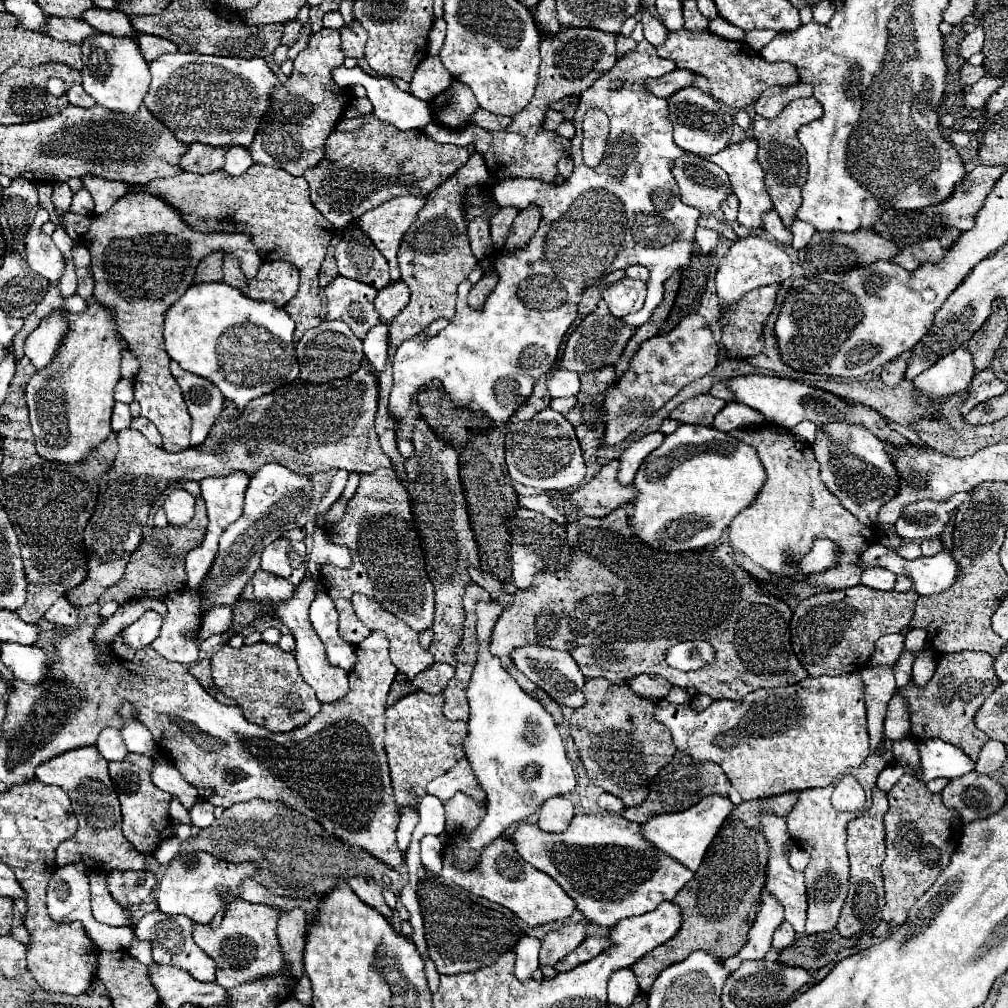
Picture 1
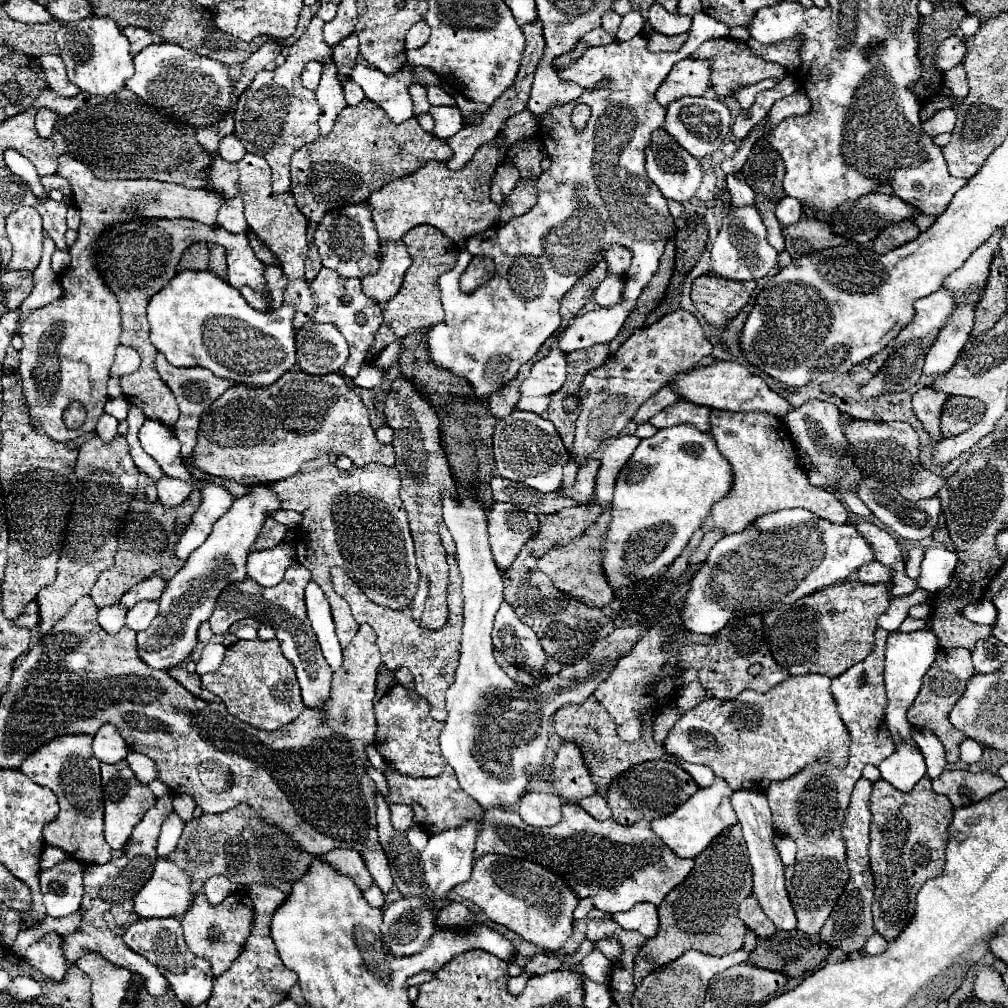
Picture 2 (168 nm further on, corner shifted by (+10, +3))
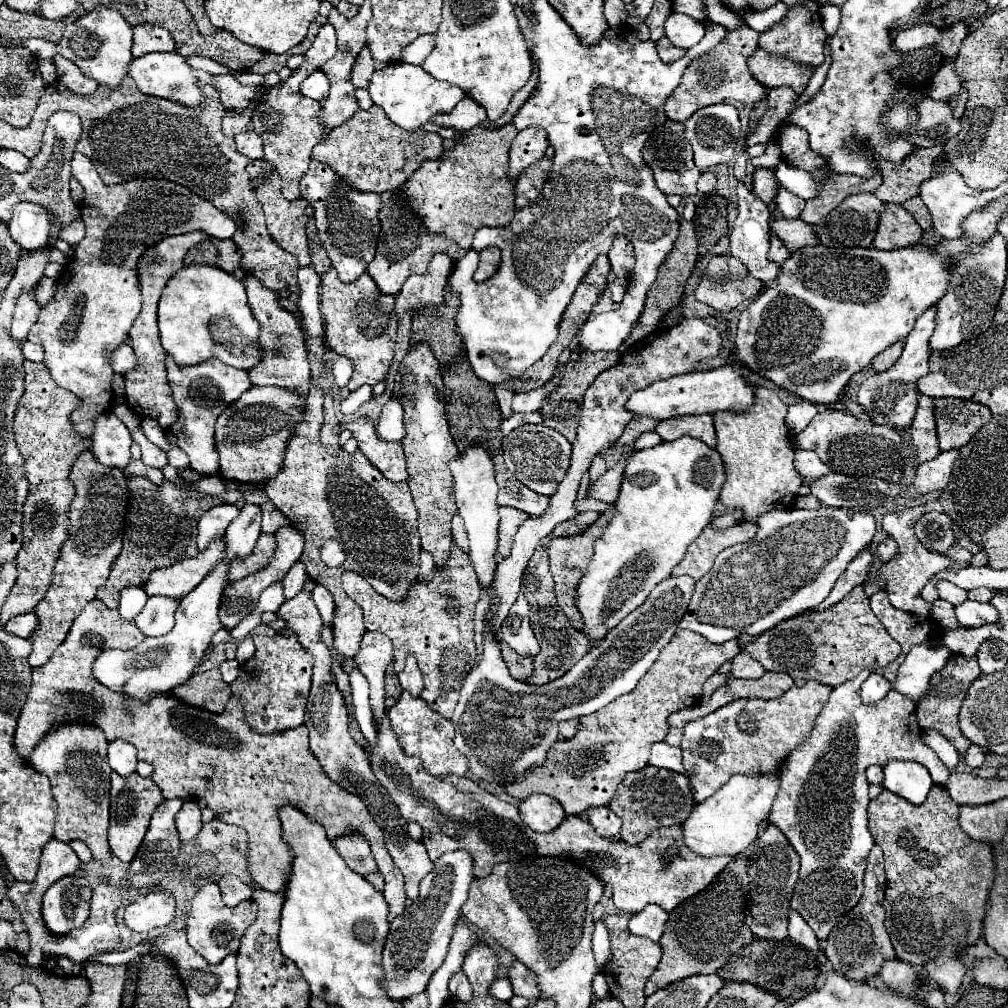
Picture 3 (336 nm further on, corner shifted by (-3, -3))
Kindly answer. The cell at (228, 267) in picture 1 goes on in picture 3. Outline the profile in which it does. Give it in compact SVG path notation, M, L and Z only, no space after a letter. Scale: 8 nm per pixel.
M229 238L229 240L217 240L217 250L219 250L219 260L217 260L217 266L223 268L225 272L233 274L237 268L239 268L239 262L241 262L241 252L237 250L235 242Z

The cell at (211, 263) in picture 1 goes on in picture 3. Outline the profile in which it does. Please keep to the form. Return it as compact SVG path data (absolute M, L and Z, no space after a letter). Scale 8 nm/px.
M205 240L197 246L193 246L187 254L185 254L185 264L209 264L215 266L217 264L217 248L213 246L211 240Z

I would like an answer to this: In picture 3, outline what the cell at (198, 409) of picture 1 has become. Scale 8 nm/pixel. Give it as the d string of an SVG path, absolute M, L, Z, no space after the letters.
M167 356L165 366L167 366L169 386L173 390L173 402L179 410L179 418L173 426L175 432L171 434L177 438L177 446L189 456L189 464L193 470L201 474L215 474L219 470L219 454L215 448L213 426L219 414L229 404L233 404L245 390L251 388L249 376L245 370L227 366L217 358L209 358L195 366L177 366L173 358Z

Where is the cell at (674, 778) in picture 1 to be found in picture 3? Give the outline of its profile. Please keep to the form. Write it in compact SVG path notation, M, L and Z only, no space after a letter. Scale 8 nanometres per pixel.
M645 766L643 770L629 772L621 786L617 788L617 794L607 804L613 814L617 814L623 820L621 826L621 838L627 844L639 844L649 834L663 826L683 824L691 810L693 810L693 796L689 790L689 780L685 774L677 774L671 770L661 770L655 766Z

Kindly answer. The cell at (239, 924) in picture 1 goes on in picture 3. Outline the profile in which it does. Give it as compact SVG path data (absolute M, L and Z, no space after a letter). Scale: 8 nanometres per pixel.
M215 882L205 884L205 898L201 898L201 890L195 894L193 900L193 914L187 918L187 942L189 946L201 954L207 962L219 964L225 956L237 954L239 950L239 940L245 934L245 930L255 922L257 918L257 904L253 900L243 900L241 904L229 908L221 900L219 886Z

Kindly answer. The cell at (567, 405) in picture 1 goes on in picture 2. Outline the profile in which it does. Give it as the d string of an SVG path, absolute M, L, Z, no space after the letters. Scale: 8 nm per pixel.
M540 396L540 398L520 398L516 408L518 410L528 410L528 412L536 412L536 414L542 414L544 408L548 408L550 404L550 398L548 396Z

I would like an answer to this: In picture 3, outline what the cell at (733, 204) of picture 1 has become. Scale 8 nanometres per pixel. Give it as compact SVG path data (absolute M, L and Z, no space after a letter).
M709 170L701 172L701 178L699 178L699 182L697 182L697 188L699 188L699 192L703 192L703 194L713 192L713 190L717 188L717 178L715 178L715 174L709 172Z

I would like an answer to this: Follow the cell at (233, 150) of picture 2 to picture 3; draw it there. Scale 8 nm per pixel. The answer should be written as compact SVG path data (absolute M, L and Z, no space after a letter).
M241 132L235 136L235 144L237 144L237 150L251 158L251 160L259 160L263 158L263 140L255 134L255 132Z

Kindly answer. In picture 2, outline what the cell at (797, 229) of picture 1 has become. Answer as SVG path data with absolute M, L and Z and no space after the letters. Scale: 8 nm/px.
M790 196L782 198L778 208L776 208L776 218L780 220L782 228L796 224L802 218L802 204L796 198L790 198Z

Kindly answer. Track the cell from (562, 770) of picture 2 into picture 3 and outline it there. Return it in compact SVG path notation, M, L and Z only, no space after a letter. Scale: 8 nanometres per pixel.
M677 628L671 642L661 650L657 662L647 670L647 674L641 678L641 682L635 686L633 692L613 700L609 706L597 710L595 714L589 714L589 716L581 716L579 718L579 732L569 738L569 740L557 740L551 748L549 748L549 754L547 754L547 760L539 766L531 766L523 778L503 786L503 790L517 798L517 800L525 800L527 796L535 794L535 792L541 792L541 794L547 794L551 798L555 798L565 814L583 814L589 806L605 806L611 802L619 782L625 778L627 772L633 772L633 770L641 770L647 766L649 762L649 752L651 752L651 746L655 742L661 742L665 740L667 732L669 732L669 714L677 712L677 710L683 710L687 706L693 706L699 698L701 698L701 690L703 690L703 682L705 678L709 678L711 674L715 674L719 670L721 664L729 662L737 652L739 652L739 642L737 640L727 640L725 644L713 644L713 642L707 642L701 634L693 632L693 630L683 630L683 628Z

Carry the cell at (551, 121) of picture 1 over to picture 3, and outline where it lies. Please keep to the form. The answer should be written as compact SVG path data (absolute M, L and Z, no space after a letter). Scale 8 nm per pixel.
M505 124L501 128L477 126L461 132L461 138L455 142L453 148L445 150L443 156L437 160L425 160L421 168L417 168L415 174L405 182L403 194L407 204L421 216L421 220L431 232L441 232L453 238L461 248L469 250L473 234L481 226L505 226L513 220L515 184L507 176L507 166L509 166L509 148L515 136L517 128L513 124Z

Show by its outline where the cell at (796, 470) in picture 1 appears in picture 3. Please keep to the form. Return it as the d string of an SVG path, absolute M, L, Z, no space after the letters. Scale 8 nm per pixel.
M753 384L753 394L755 394L755 402L749 406L749 410L741 414L735 414L731 410L713 414L715 432L717 432L715 450L721 454L725 466L721 502L727 512L741 508L747 522L755 522L759 514L775 508L779 510L791 508L793 498L801 488L799 474L793 468L795 450L789 444L791 434L785 426L787 404L783 404L783 400L775 390L759 384Z

